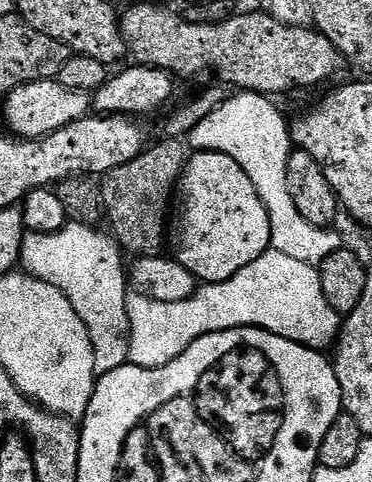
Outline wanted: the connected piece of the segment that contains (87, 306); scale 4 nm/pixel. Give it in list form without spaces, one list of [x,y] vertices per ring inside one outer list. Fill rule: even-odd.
[[[70,221],[58,234],[26,233],[21,249],[20,265],[24,273],[43,280],[63,292],[71,300],[71,308],[83,320],[91,336],[91,348],[95,356],[95,372],[98,376],[115,372],[115,368],[129,362],[129,317],[127,316],[127,266],[121,263],[123,251],[112,233],[101,231],[97,226],[84,226]]]

